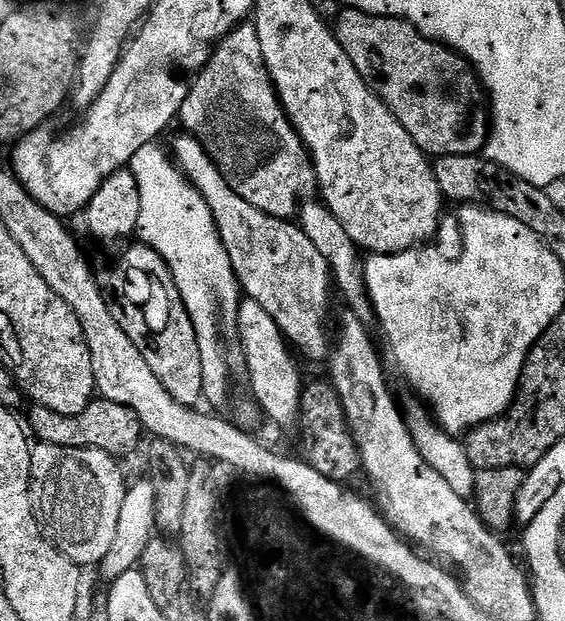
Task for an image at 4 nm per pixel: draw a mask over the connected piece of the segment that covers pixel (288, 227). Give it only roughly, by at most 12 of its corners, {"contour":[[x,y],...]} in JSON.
{"contour":[[198,137],[173,159],[205,198],[246,297],[329,356],[333,273],[298,223],[245,202]]}

